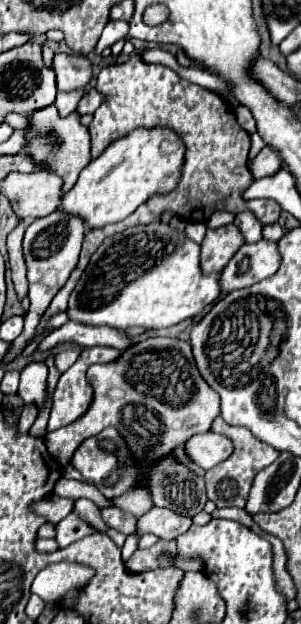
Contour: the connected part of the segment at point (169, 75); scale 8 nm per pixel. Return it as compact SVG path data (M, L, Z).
M133 54L127 62L123 62L123 64L109 64L109 66L105 66L105 68L101 68L101 72L99 72L99 76L97 76L97 86L95 86L95 90L97 92L101 92L103 96L105 96L105 102L95 110L95 114L93 114L93 122L89 124L89 132L91 132L91 156L93 158L97 158L109 144L113 144L117 138L125 138L125 134L129 134L131 130L137 130L137 128L171 128L173 132L177 132L177 136L183 140L183 144L185 144L185 162L183 162L183 168L181 168L181 178L179 178L179 182L177 182L177 186L175 186L175 190L171 190L171 192L167 192L167 194L153 194L145 204L141 204L131 216L127 216L125 220L121 220L121 222L117 222L117 224L111 224L111 226L105 226L103 230L87 230L87 234L85 234L85 240L83 240L83 248L81 248L81 258L79 258L79 264L75 266L75 270L71 272L71 276L69 276L69 280L65 282L65 286L57 292L57 296L53 298L53 302L49 304L49 308L45 310L45 314L41 316L41 322L39 322L39 326L37 326L37 330L35 330L35 336L33 336L33 340L37 338L37 336L41 336L43 334L43 330L45 330L45 326L47 326L47 322L51 320L51 316L53 314L59 314L59 312L63 312L65 308L67 308L67 298L69 298L69 294L71 294L71 290L75 288L75 284L77 284L77 280L81 278L81 274L83 274L83 270L85 270L85 266L87 266L87 262L89 262L89 258L93 256L93 252L101 246L101 242L105 240L105 238L109 238L109 236L113 236L113 234L117 234L117 232L123 232L123 230L127 230L127 228L131 228L131 226L141 226L141 224L151 224L151 222L161 222L161 214L163 212L171 212L173 216L179 216L179 218L183 218L183 220L193 220L193 222L207 222L209 220L209 216L213 214L213 212L217 212L217 210L227 210L227 212L233 212L233 214L239 214L239 212L245 212L245 210L249 210L249 212L253 212L257 218L259 218L259 222L261 222L261 226L267 226L267 224L275 224L277 220L279 220L279 214L281 214L281 206L275 202L275 200L245 200L243 198L243 192L253 184L253 174L249 172L249 168L247 168L247 154L249 154L249 146L251 146L251 140L249 140L249 134L237 124L237 120L235 120L235 114L231 114L231 108L229 108L229 104L219 96L219 94L215 94L215 92L211 92L211 90L207 90L207 88L201 88L201 86L197 86L197 84L191 84L191 82L185 82L185 80L181 80L171 68L167 68L167 66L163 66L163 64L147 64L147 62L143 62L143 58L141 58L141 54Z

